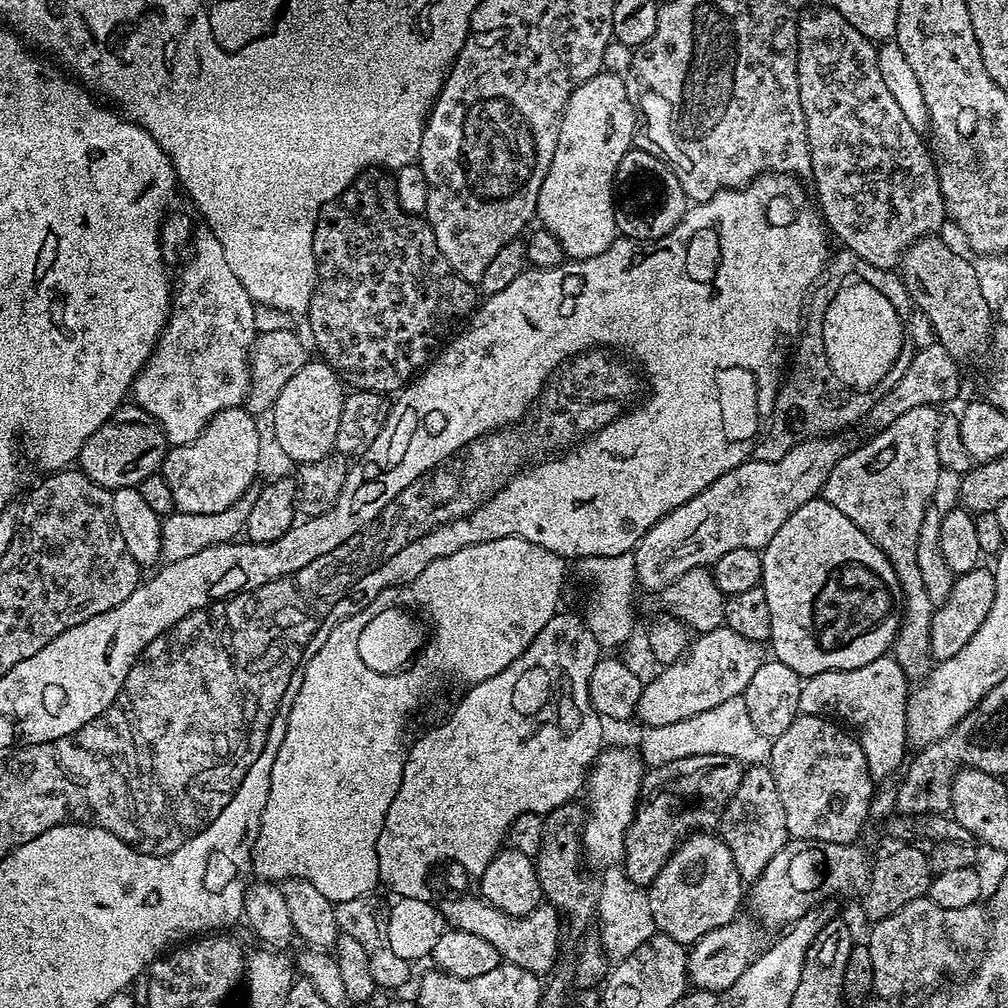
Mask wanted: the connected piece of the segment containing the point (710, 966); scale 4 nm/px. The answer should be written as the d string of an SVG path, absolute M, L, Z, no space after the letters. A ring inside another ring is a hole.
M740 914L726 926L718 926L718 930L710 930L701 940L687 949L688 982L693 989L706 992L721 992L742 974L746 974L746 966L753 964L766 947L765 929L751 915Z

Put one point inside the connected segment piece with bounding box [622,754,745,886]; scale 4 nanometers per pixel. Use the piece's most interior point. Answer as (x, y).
(688, 795)

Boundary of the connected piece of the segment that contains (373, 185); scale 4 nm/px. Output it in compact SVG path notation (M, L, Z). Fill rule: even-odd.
M372 174L357 175L339 196L329 204L322 204L316 215L312 239L316 289L306 319L312 340L321 352L317 353L349 385L352 383L353 389L396 394L432 363L440 349L471 317L478 304L478 292L446 262L427 219L412 215L399 205L393 181L389 177L387 180L384 176L368 175Z

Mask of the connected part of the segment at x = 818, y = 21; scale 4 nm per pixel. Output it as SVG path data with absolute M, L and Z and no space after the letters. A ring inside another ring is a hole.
M813 6L799 13L796 29L798 30L798 94L802 98L802 114L806 114L806 130L808 131L808 149L812 159L811 183L816 183L814 188L814 200L818 205L825 225L833 237L841 240L843 247L847 251L853 252L860 260L870 262L871 265L887 269L895 269L899 265L900 257L904 251L910 247L914 241L922 239L923 236L930 236L939 233L940 227L946 224L946 213L944 210L944 199L942 190L936 174L936 166L933 155L924 146L925 137L916 132L914 127L906 122L906 117L902 114L901 107L894 102L893 95L885 85L881 71L878 70L878 58L876 57L877 45L873 41L867 40L838 10L833 8L822 8Z

